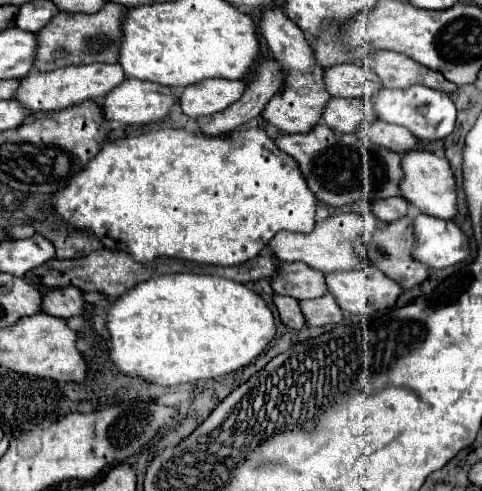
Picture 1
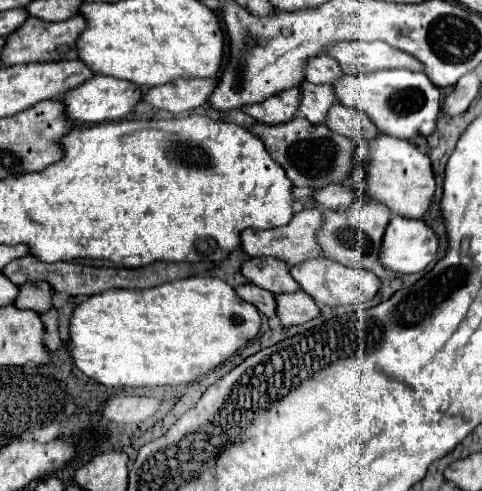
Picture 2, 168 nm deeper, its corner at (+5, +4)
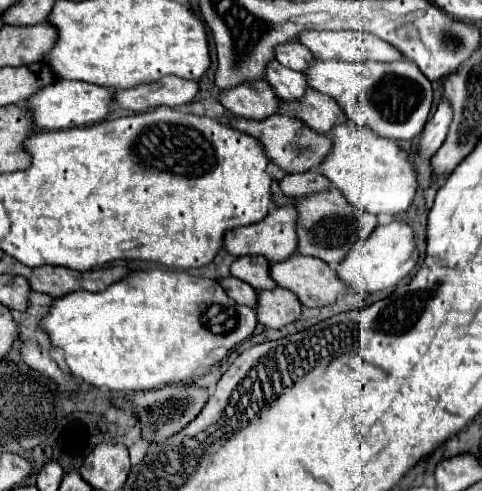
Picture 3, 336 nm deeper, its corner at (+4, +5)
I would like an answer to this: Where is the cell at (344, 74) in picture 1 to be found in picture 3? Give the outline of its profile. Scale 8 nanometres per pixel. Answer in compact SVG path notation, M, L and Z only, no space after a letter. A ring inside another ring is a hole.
M285 42L285 44L277 46L275 60L297 72L307 70L309 62L315 62L315 58L309 54L309 50L305 50L305 46L301 46L299 42Z

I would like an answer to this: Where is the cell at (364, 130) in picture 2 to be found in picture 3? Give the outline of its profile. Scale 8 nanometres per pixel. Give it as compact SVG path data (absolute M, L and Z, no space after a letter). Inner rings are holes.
M307 90L303 98L299 98L297 102L285 102L281 100L281 112L291 114L293 118L301 118L301 122L305 126L309 126L315 132L327 134L333 126L347 122L347 116L343 114L343 110L339 108L339 104L329 98L327 94L321 94L317 90Z

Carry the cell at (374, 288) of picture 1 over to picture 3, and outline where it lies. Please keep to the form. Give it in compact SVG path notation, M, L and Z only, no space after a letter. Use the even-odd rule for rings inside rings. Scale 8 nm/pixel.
M293 254L291 258L269 264L269 274L277 286L295 292L303 306L327 306L335 302L335 296L345 294L345 286L337 282L337 274L329 264L319 258Z

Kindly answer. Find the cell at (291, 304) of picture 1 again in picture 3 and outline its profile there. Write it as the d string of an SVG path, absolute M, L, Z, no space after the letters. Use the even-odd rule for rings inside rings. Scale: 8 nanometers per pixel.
M229 276L229 278L219 278L217 280L219 284L221 284L221 288L235 300L235 302L239 302L239 304L245 304L245 306L249 306L249 308L255 308L255 290L247 284L247 282L241 282L241 280L237 280L237 278L233 278L233 276Z

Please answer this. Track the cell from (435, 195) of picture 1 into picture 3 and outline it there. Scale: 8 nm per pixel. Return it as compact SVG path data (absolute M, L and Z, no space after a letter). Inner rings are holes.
M353 122L333 126L329 140L331 152L321 162L321 172L351 204L369 214L401 214L411 206L417 190L417 174L409 160L399 156L399 146L393 140L379 138L367 128L353 126Z

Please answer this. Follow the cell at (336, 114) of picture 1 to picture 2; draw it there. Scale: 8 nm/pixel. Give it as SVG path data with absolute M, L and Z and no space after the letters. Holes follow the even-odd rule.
M304 81L302 85L302 103L300 103L300 113L314 125L324 123L326 115L332 105L338 103L338 97L334 93L332 85L312 85Z

